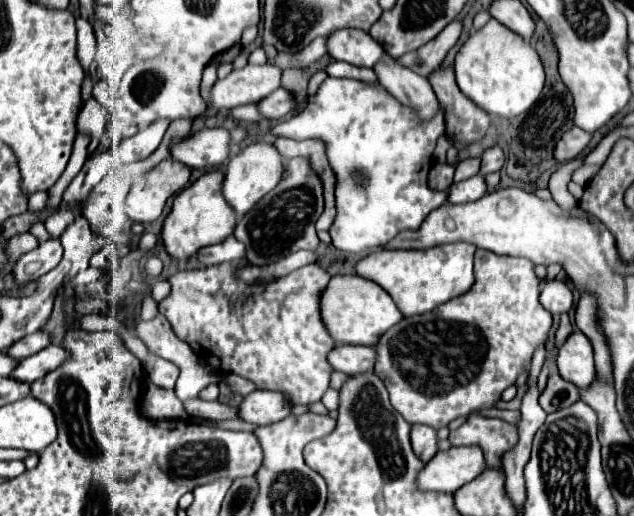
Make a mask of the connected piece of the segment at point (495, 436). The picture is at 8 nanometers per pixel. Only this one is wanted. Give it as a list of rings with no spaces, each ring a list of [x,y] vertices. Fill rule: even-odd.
[[[472,414],[458,430],[450,432],[452,446],[480,446],[488,468],[500,468],[500,456],[518,440],[514,426],[500,418],[484,418]]]

